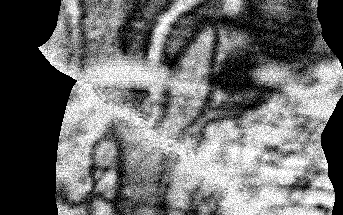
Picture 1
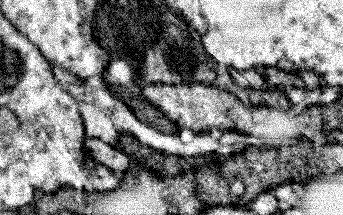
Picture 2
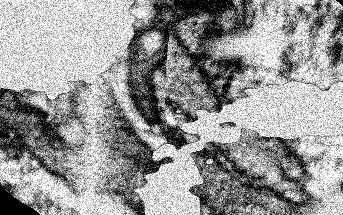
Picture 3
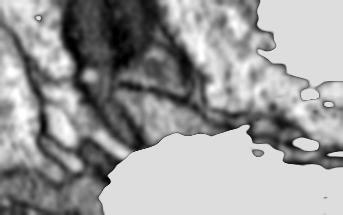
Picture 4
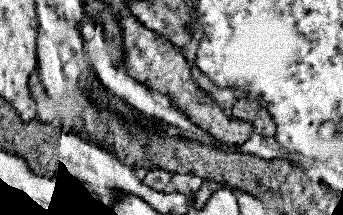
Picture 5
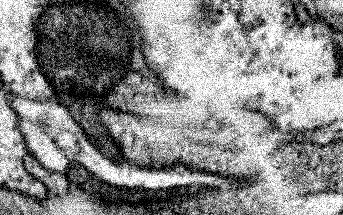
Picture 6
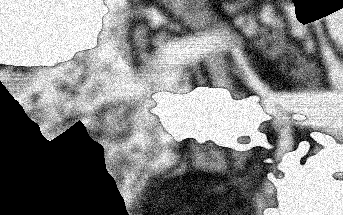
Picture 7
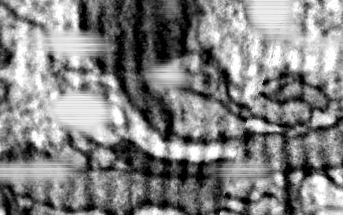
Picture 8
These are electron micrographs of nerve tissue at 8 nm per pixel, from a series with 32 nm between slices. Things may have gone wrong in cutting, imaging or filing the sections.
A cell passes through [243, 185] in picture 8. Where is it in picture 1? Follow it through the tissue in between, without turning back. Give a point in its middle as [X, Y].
[105, 153]

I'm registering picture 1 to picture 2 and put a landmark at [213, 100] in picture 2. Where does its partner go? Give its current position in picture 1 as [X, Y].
[194, 101]

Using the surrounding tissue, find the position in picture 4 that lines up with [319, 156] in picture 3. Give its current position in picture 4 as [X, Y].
[307, 114]

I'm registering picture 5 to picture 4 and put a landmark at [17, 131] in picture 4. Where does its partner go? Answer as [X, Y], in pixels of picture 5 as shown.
[11, 56]

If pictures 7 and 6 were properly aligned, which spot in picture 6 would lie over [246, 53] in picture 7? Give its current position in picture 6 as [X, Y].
[202, 185]

